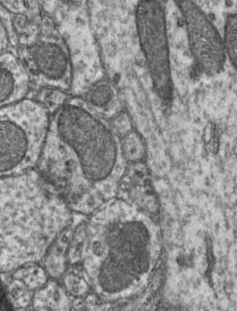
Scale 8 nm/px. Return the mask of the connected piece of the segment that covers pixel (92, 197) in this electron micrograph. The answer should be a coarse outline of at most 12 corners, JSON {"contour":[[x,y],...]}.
{"contour":[[70,96],[36,169],[73,212],[117,197],[129,162],[111,121]]}

